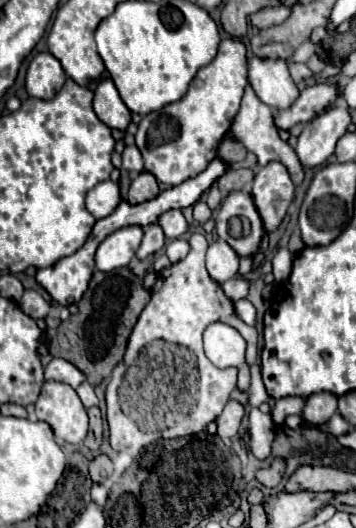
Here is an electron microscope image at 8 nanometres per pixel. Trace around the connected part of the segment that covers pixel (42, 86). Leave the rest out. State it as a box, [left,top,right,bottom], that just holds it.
[25,52,67,100]

